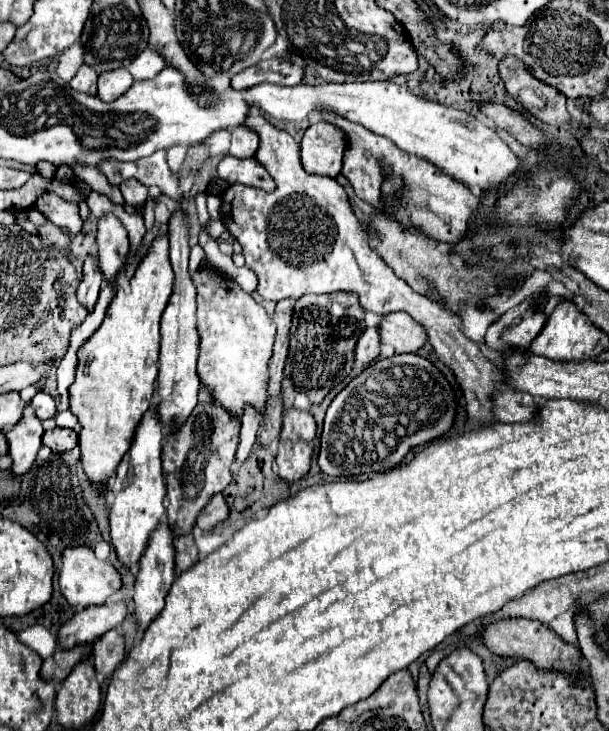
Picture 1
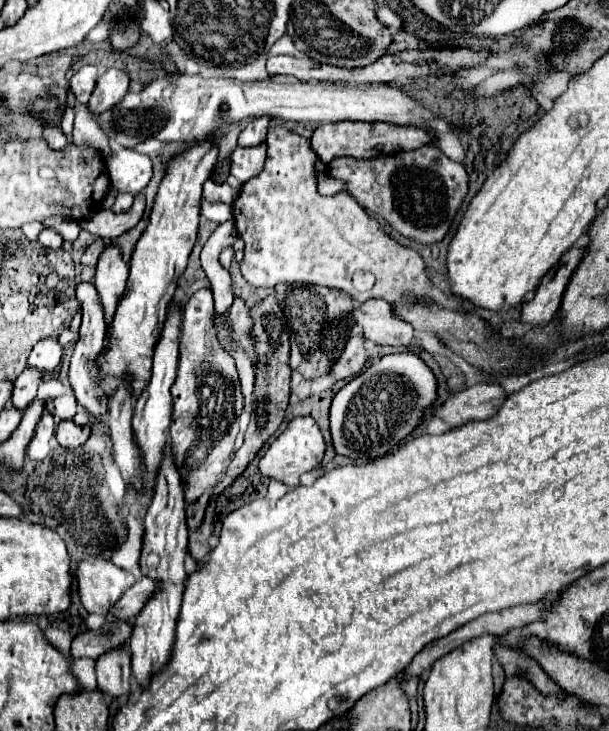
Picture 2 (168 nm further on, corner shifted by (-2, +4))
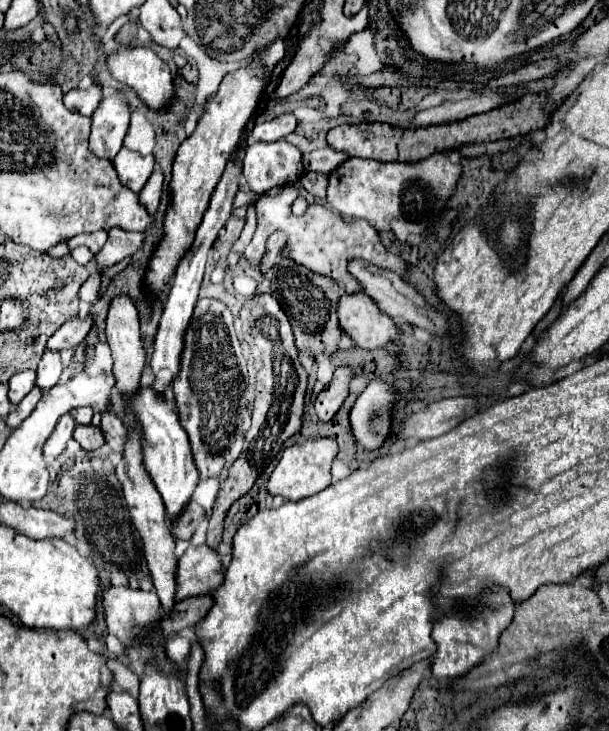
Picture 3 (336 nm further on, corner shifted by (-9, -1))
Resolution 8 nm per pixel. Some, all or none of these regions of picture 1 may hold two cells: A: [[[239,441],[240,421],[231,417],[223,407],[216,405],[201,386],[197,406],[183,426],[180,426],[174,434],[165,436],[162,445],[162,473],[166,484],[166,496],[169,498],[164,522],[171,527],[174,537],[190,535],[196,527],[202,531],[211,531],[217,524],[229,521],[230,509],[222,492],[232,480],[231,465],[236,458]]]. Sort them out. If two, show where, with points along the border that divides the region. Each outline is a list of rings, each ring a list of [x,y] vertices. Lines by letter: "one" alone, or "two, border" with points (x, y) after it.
A: two, border (221, 493), (215, 493), (202, 508), (196, 517), (196, 526)

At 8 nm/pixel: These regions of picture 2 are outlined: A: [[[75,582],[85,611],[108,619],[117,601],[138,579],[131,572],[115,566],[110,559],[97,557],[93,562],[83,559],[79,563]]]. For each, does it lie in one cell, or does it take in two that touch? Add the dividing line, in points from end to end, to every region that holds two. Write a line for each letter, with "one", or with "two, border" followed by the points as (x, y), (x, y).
A: one

